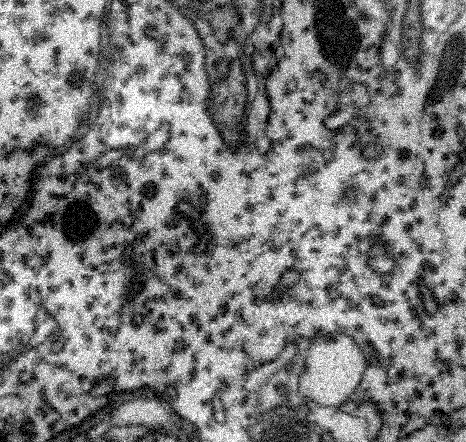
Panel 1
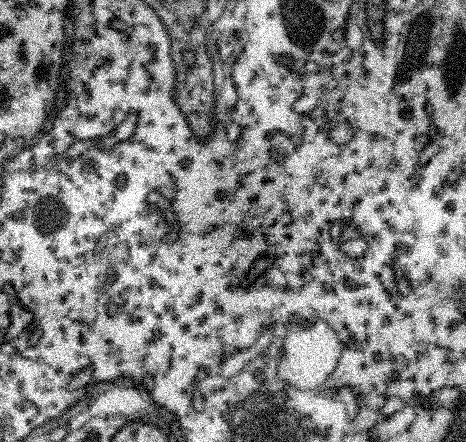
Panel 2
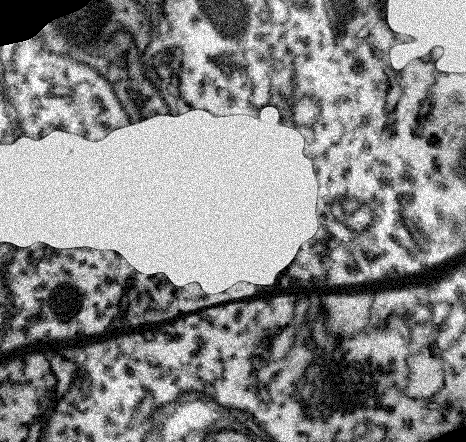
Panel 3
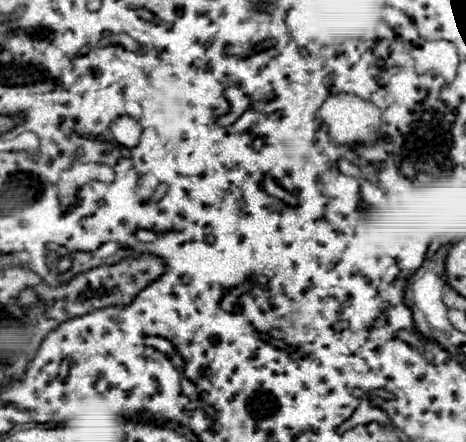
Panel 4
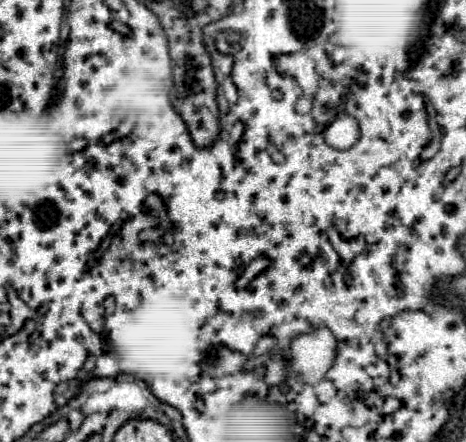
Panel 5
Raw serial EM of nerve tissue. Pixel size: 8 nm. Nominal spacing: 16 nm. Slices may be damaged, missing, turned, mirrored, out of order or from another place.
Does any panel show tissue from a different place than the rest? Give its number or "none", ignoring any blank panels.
none

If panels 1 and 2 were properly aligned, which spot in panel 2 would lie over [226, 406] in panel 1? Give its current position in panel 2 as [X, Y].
[204, 394]

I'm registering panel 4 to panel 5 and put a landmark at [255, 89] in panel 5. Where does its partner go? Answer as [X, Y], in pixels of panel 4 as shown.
[99, 225]

